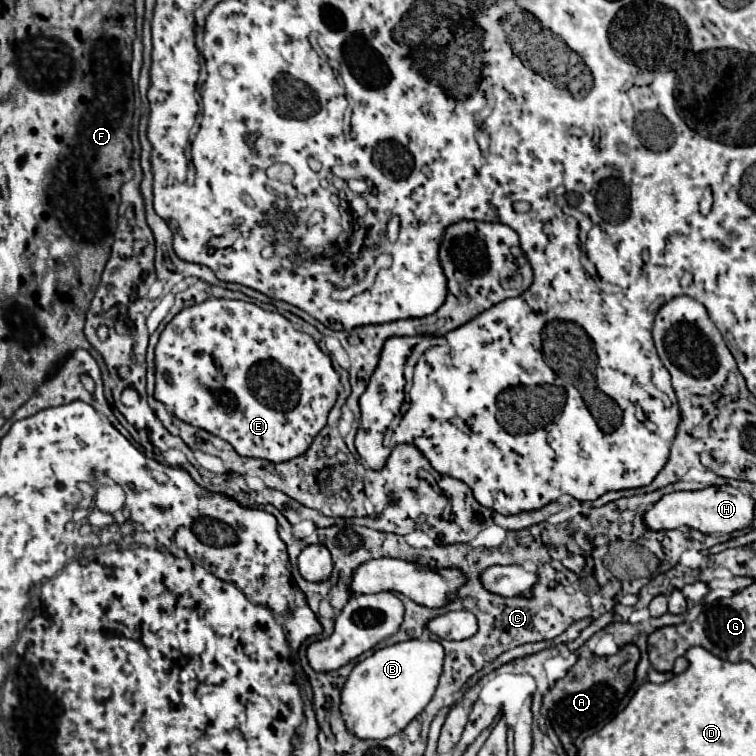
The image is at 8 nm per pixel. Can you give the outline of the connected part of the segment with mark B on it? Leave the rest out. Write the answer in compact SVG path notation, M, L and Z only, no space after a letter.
M406 640L376 650L358 662L344 688L340 714L348 732L360 740L380 740L402 732L432 700L442 672L444 648L436 640Z

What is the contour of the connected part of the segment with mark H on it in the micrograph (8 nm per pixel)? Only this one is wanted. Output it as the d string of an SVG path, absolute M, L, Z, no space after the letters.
M708 486L694 492L670 492L662 496L656 504L652 504L642 522L648 530L662 532L662 530L678 530L680 526L694 528L702 534L716 534L716 532L736 532L750 524L754 512L754 500L748 494L742 494L738 488L732 486Z

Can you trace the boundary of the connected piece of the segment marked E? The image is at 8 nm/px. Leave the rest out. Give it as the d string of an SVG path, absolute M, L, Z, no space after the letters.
M210 298L202 304L196 304L196 306L190 306L190 308L184 308L182 312L178 312L168 324L166 328L162 330L160 334L160 340L156 344L156 392L154 396L164 402L166 406L174 406L174 414L196 426L196 428L204 428L208 430L210 434L214 436L220 436L224 438L226 442L230 442L236 452L240 456L252 456L252 458L264 458L268 462L284 462L284 460L292 460L300 454L304 454L308 450L308 446L312 444L314 436L326 426L326 418L328 418L328 412L330 408L334 406L336 402L336 386L340 382L340 376L338 372L332 368L332 362L330 362L330 356L326 356L318 344L314 342L314 338L306 332L300 332L300 330L294 330L292 324L278 312L270 312L270 310L264 310L264 308L258 308L256 304L250 304L250 302L240 302L240 300L224 300L224 298Z

